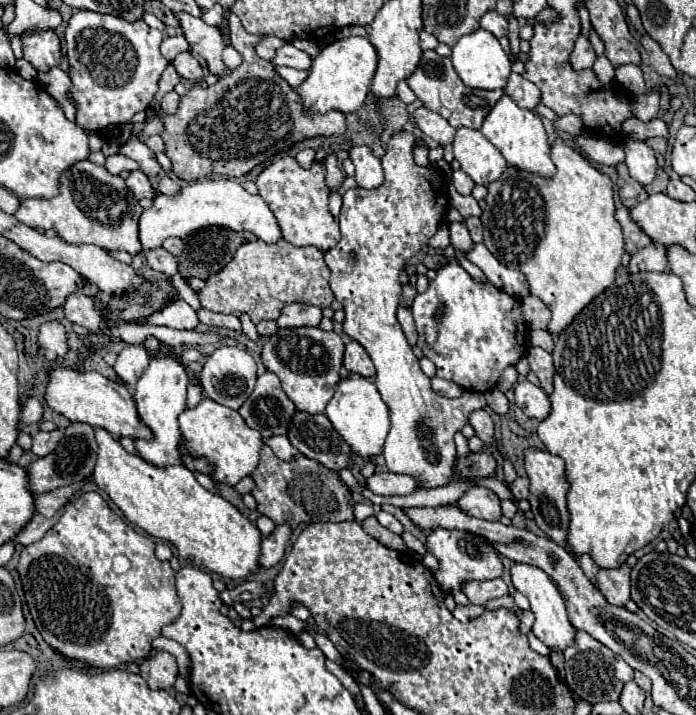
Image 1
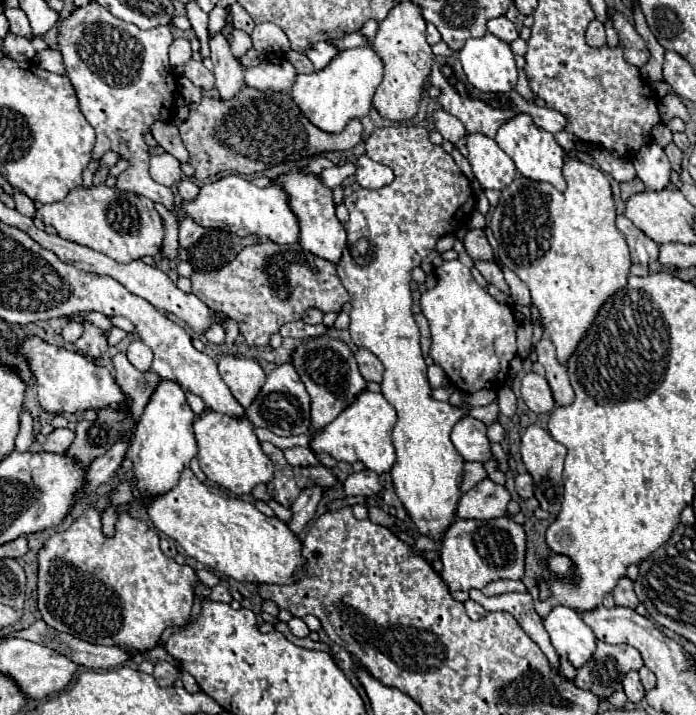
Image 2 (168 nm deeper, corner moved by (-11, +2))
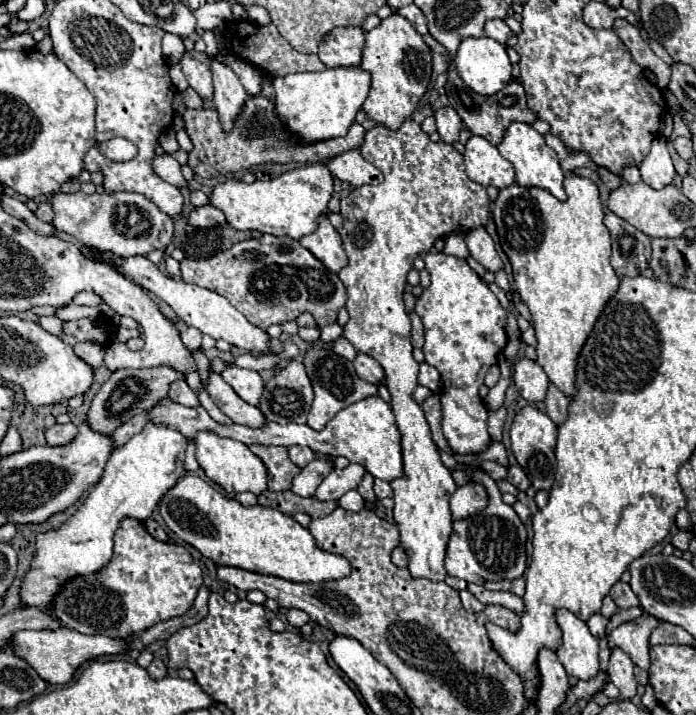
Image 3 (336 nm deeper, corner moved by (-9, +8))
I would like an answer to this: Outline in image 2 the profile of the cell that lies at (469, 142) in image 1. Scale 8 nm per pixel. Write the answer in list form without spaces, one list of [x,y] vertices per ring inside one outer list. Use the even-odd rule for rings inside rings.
[[[467,134],[469,164],[483,188],[503,190],[515,178],[515,162],[485,134]]]

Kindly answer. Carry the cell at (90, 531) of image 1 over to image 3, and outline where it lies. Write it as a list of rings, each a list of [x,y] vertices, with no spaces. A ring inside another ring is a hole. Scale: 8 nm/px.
[[[125,518],[115,532],[115,552],[111,562],[91,576],[69,580],[53,602],[53,616],[83,634],[103,634],[127,638],[157,622],[183,616],[203,586],[203,572],[189,550],[181,544],[155,540],[143,522]]]

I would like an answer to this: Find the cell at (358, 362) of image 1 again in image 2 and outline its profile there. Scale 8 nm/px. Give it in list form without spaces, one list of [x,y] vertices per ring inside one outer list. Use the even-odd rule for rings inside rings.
[[[359,348],[355,352],[355,360],[357,360],[359,372],[361,372],[361,376],[365,380],[373,380],[373,382],[381,382],[383,380],[385,368],[383,368],[381,360],[373,352],[369,352],[367,348]]]

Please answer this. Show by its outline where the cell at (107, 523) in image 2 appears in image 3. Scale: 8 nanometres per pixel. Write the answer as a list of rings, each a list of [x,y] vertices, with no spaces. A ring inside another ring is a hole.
[[[147,424],[127,444],[123,444],[121,448],[115,448],[107,466],[105,466],[103,478],[89,490],[87,498],[75,510],[75,514],[71,514],[59,528],[53,528],[53,530],[47,530],[47,532],[41,532],[35,536],[35,554],[31,558],[31,568],[25,572],[25,576],[21,580],[21,588],[19,588],[21,604],[27,608],[37,608],[37,610],[51,614],[53,596],[57,596],[57,592],[61,590],[65,580],[71,580],[73,576],[89,576],[93,572],[99,572],[111,560],[113,534],[119,528],[121,520],[127,516],[141,520],[141,522],[147,520],[153,514],[153,510],[157,508],[163,494],[167,490],[171,490],[173,484],[185,474],[183,462],[185,462],[187,442],[189,440],[177,430],[171,430],[167,426]]]

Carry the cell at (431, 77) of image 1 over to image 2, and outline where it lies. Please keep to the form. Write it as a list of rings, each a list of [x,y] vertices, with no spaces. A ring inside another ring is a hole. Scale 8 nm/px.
[[[457,54],[453,56],[435,56],[435,62],[433,62],[433,68],[431,68],[431,74],[429,74],[429,82],[441,90],[439,94],[439,104],[443,106],[443,110],[447,110],[451,116],[459,118],[463,122],[463,126],[467,128],[467,132],[481,132],[489,138],[495,138],[495,132],[497,128],[507,122],[511,116],[519,114],[519,112],[527,112],[531,114],[533,122],[541,128],[545,128],[547,132],[561,132],[565,126],[567,126],[567,118],[563,118],[563,114],[559,114],[557,110],[551,110],[551,108],[543,108],[539,104],[533,104],[533,102],[527,102],[523,100],[515,90],[509,90],[509,92],[503,92],[503,94],[495,94],[495,92],[481,92],[481,90],[475,90],[465,74],[463,74],[463,68],[461,68],[461,62],[457,58]]]

